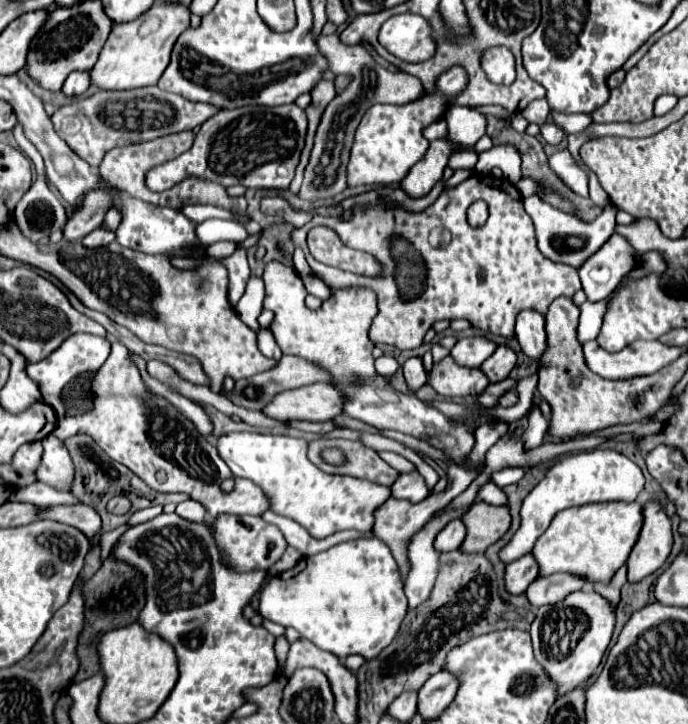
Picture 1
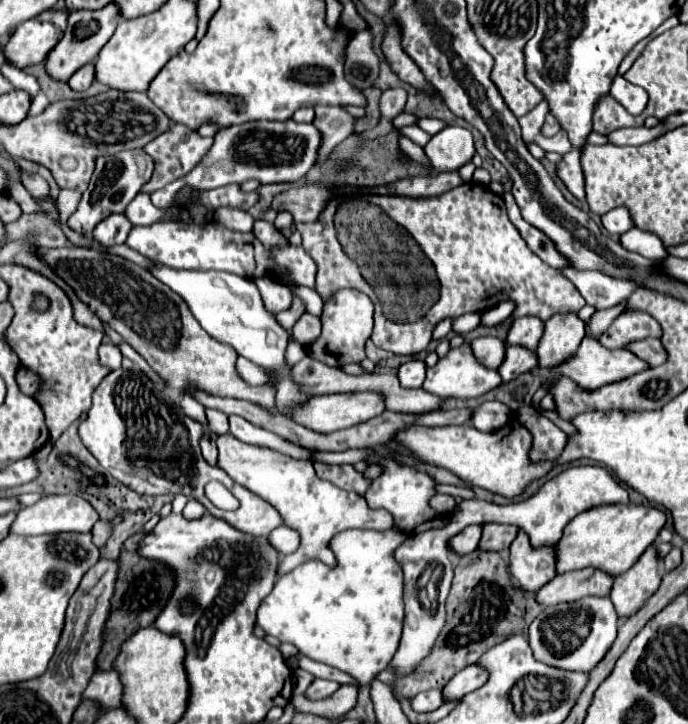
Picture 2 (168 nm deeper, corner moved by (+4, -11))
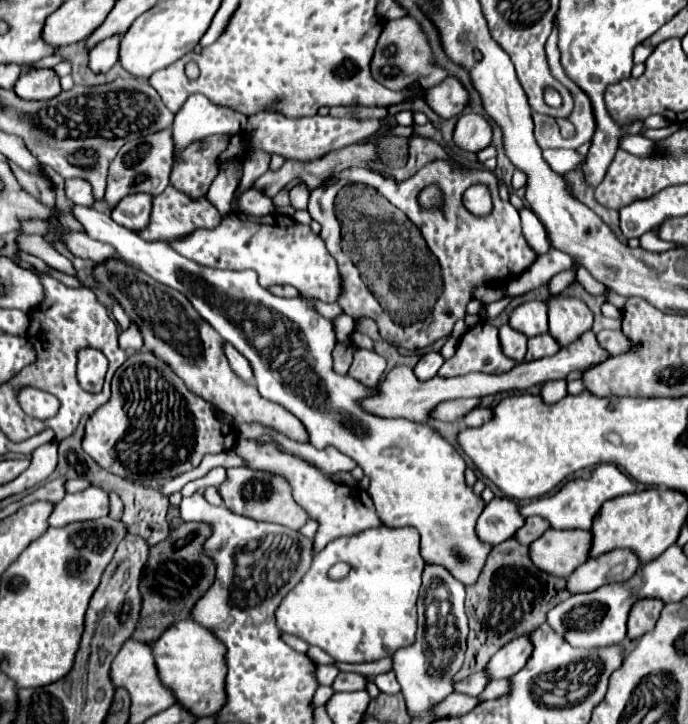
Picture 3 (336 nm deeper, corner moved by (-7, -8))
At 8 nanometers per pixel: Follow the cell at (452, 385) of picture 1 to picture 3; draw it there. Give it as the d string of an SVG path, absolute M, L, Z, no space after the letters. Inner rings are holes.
M478 322L468 330L456 348L456 354L442 364L438 376L464 376L468 372L504 374L514 368L514 360L502 354L498 342L498 328L490 322Z

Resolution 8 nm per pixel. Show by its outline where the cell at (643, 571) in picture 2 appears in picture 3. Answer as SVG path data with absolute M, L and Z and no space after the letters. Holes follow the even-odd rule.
M640 598L628 614L628 640L638 640L644 632L652 630L664 602L656 598Z

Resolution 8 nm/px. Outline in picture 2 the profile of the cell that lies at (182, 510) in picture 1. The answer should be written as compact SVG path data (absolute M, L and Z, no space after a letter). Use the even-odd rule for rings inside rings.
M189 499L189 503L187 503L185 509L183 509L183 515L185 515L187 519L199 519L203 513L205 513L205 507L203 507L201 503L197 503L195 499Z

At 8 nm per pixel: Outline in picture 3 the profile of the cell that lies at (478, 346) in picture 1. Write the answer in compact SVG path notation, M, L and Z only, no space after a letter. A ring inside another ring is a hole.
M502 326L498 336L500 336L500 346L502 346L504 354L516 362L522 362L524 354L526 354L526 336L512 330L510 326Z

